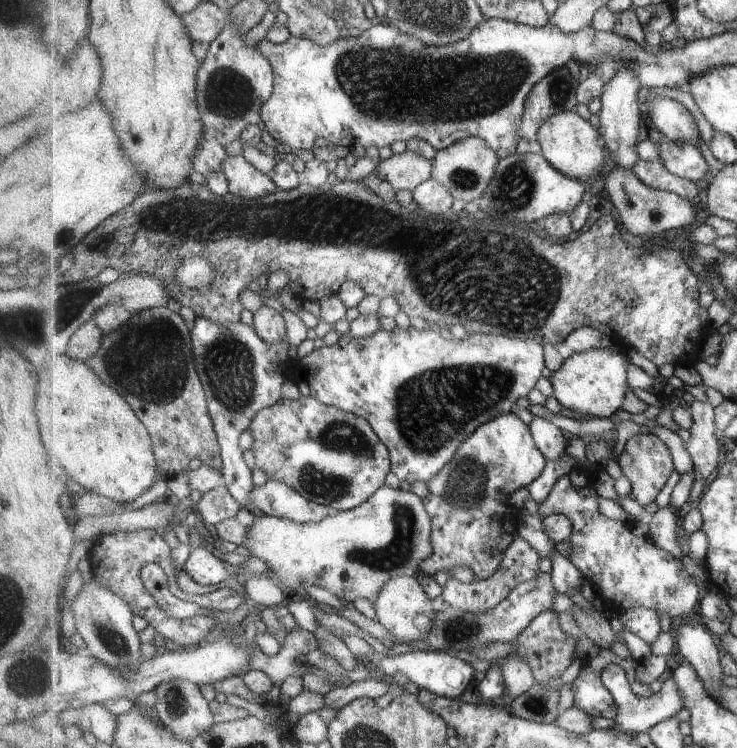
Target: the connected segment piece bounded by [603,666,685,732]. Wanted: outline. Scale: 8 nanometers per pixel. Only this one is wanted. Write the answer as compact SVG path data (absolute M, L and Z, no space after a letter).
M608 666L604 670L603 681L605 686L612 692L617 702L617 708L621 710L619 716L614 719L617 724L614 730L619 730L619 732L648 732L649 728L653 728L663 720L673 717L679 710L685 708L685 694L677 686L675 676L667 678L663 682L661 689L649 698L641 698L631 690L629 679L625 678L621 666Z

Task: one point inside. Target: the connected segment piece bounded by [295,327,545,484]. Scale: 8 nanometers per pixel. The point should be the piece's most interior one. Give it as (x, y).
(443, 389)

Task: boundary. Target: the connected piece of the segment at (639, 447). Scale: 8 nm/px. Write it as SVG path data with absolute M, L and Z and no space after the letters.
M650 432L632 435L627 440L618 461L623 468L624 476L630 481L630 494L633 494L635 500L645 506L655 502L657 494L667 484L669 476L675 472L675 460L673 460L673 454L671 454L669 446Z

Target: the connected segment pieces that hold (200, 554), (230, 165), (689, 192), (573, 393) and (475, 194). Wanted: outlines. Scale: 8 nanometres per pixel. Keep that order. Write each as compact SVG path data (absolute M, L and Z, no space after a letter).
M210 546L192 547L189 560L184 566L185 572L202 585L213 585L230 578L225 562Z
M243 155L229 156L223 162L223 170L230 184L230 192L248 199L262 199L277 194L280 188L275 181Z
M641 159L633 168L633 172L637 178L641 179L641 182L645 182L651 188L675 193L691 200L697 198L699 194L699 186L695 182L669 172L662 162Z
M588 350L575 353L563 362L563 366L551 374L554 397L563 408L598 418L609 418L623 409L628 395L629 368L632 364L625 358L625 350Z
M466 138L456 142L452 147L438 151L433 161L433 172L431 179L445 184L456 200L464 203L481 199L489 184L495 178L497 166L502 158L499 154L481 138Z

